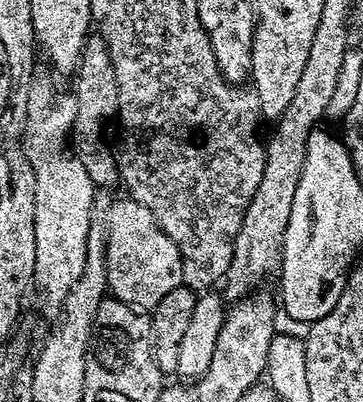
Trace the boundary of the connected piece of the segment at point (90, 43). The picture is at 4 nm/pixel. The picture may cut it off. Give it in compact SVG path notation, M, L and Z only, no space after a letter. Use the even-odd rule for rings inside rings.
M99 33L89 34L84 43L84 52L80 55L80 62L76 64L74 72L76 78L76 116L72 122L70 132L70 146L76 152L78 161L82 161L82 169L90 173L90 181L97 188L117 186L120 183L120 170L116 164L113 148L104 144L104 126L108 118L116 115L118 97L116 96L116 78L114 65L110 61L108 46Z

